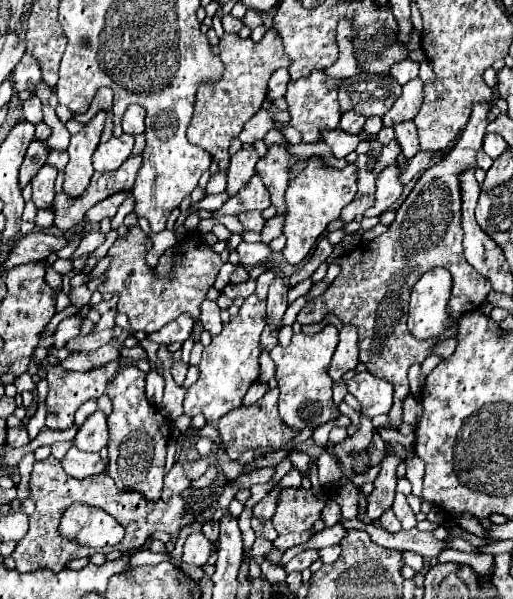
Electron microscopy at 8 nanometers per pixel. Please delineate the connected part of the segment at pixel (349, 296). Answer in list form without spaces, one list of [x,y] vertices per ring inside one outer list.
[[[474,105],[472,115],[464,127],[464,133],[456,145],[430,169],[422,173],[410,195],[396,211],[396,219],[388,225],[388,231],[368,243],[358,243],[350,255],[340,257],[340,275],[332,285],[314,301],[310,301],[300,313],[298,323],[318,323],[322,319],[322,303],[330,313],[334,313],[342,323],[358,327],[358,347],[360,361],[376,377],[382,377],[394,385],[394,405],[388,411],[388,427],[398,429],[402,425],[402,405],[410,393],[408,387],[408,367],[422,363],[430,355],[430,347],[436,339],[418,341],[410,335],[406,327],[408,301],[412,285],[432,267],[444,267],[452,273],[454,295],[450,299],[450,309],[454,321],[464,311],[474,311],[482,305],[490,293],[488,281],[480,277],[468,261],[464,261],[462,251],[462,197],[460,197],[460,175],[464,169],[476,167],[476,153],[482,149],[482,139],[486,135],[490,105]]]

